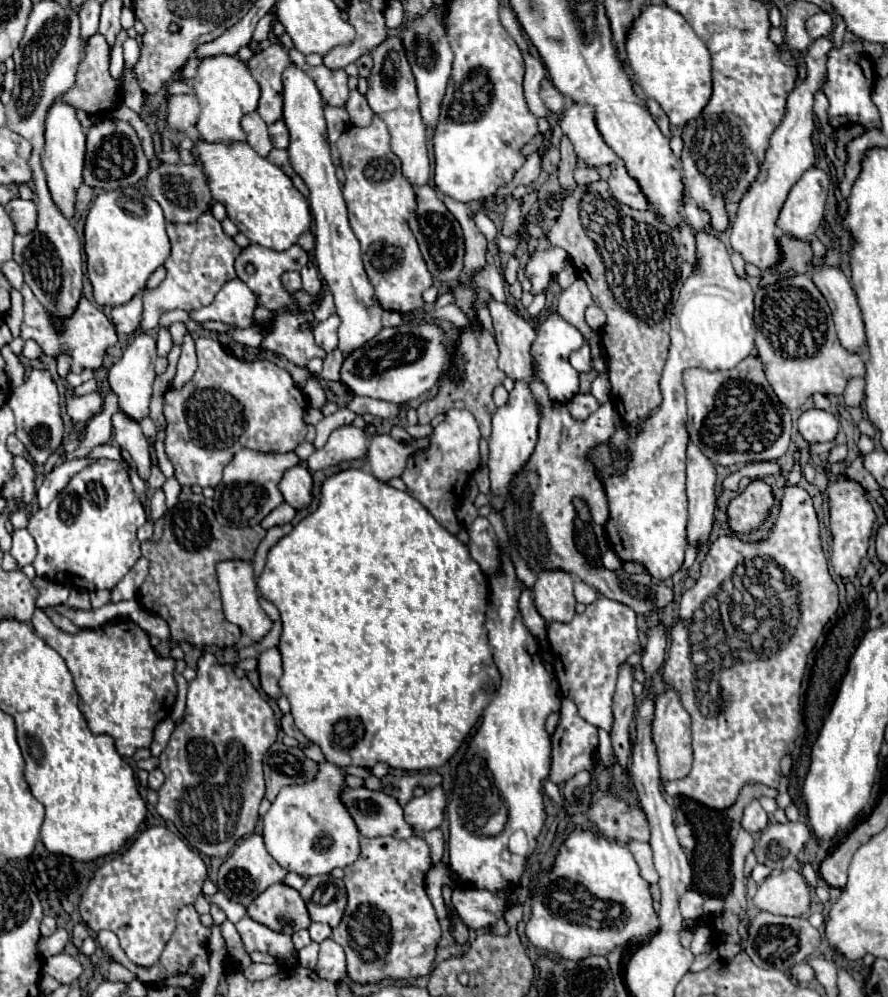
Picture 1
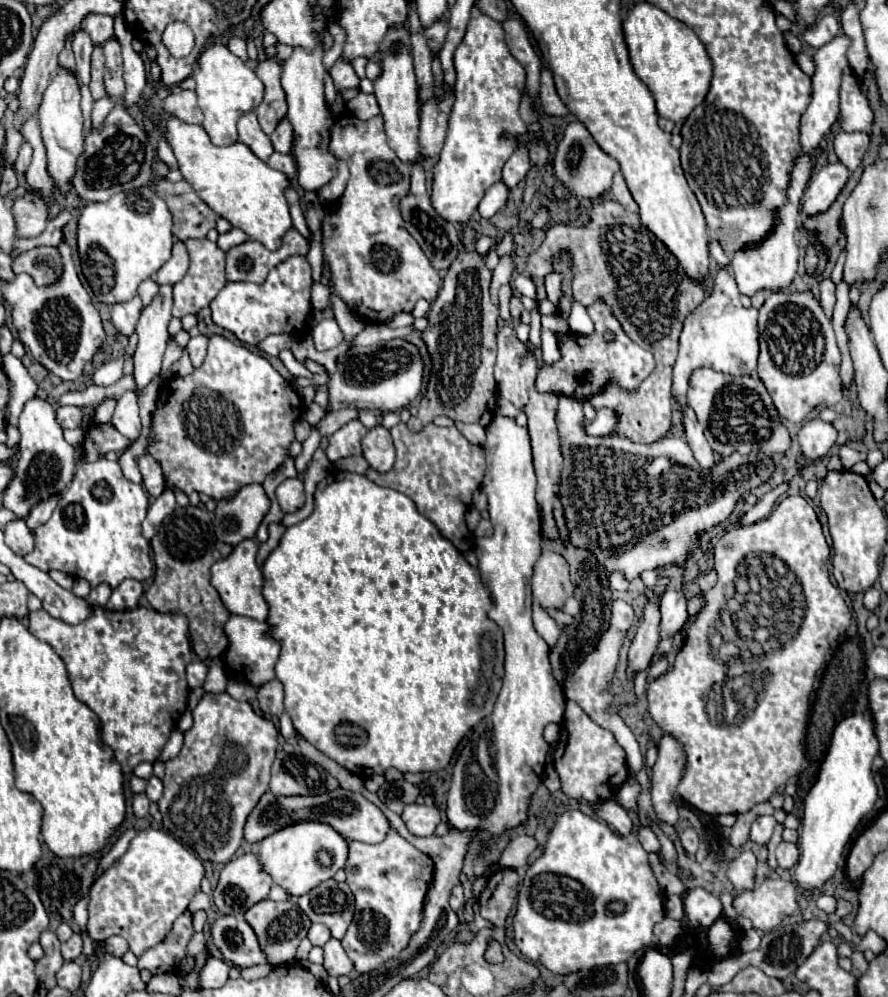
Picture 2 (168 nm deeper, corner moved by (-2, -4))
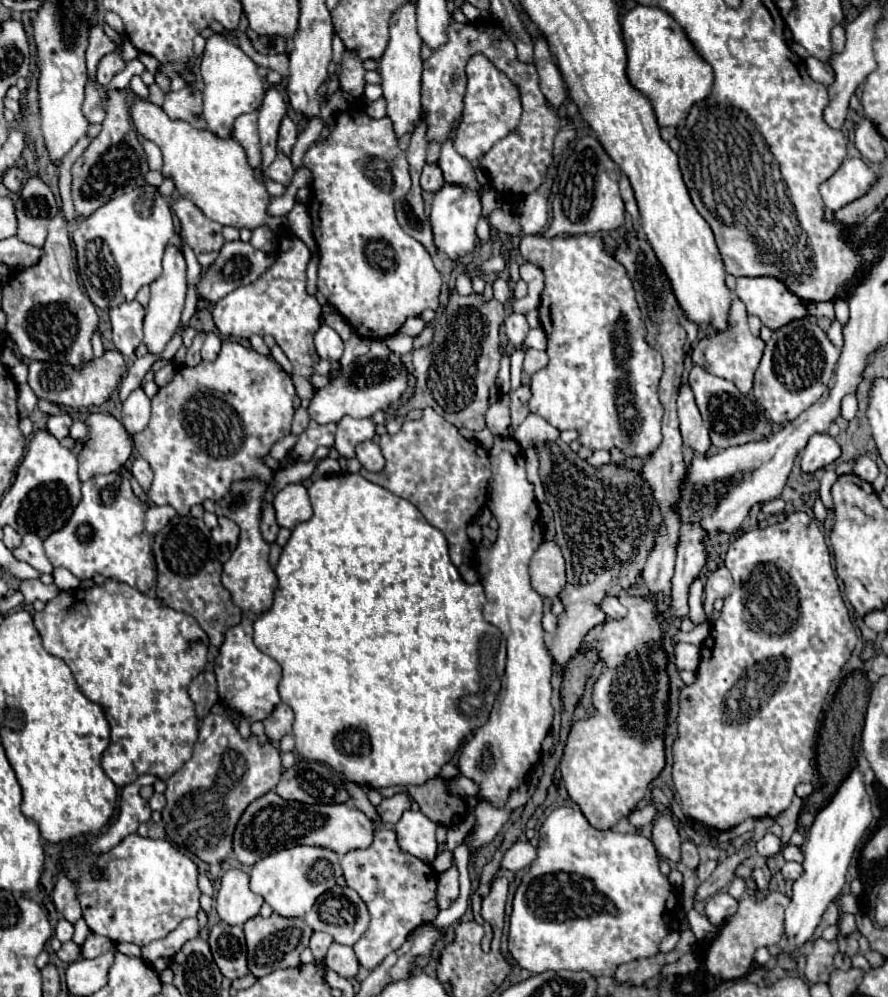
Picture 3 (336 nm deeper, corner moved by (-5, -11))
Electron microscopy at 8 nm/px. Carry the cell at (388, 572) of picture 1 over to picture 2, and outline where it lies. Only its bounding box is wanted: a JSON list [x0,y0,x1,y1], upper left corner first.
[263,472,503,778]

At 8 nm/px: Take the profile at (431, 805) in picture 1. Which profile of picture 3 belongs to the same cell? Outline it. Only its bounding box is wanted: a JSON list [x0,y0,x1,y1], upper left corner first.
[396,809,438,863]

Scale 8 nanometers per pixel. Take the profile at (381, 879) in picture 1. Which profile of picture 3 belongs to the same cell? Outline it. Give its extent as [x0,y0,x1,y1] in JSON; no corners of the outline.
[340,829,436,971]

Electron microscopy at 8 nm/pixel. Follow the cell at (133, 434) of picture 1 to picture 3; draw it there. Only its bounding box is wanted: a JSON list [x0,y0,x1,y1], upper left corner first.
[122,389,150,435]

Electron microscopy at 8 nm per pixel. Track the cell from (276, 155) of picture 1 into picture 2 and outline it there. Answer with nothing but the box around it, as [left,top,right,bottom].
[267,152,297,184]

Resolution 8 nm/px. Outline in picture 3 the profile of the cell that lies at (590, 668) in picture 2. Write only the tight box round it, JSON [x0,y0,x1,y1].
[602,597,626,619]

